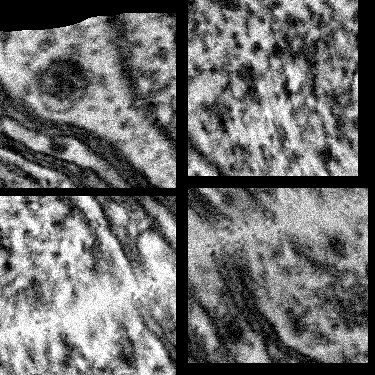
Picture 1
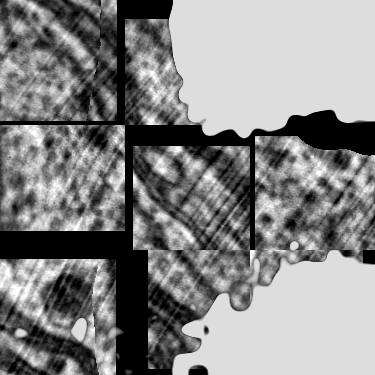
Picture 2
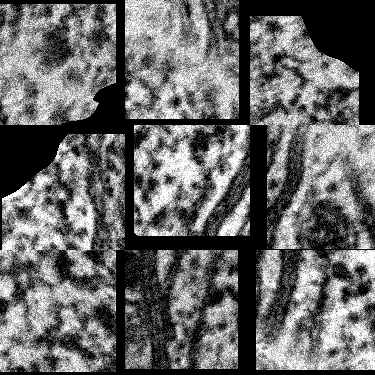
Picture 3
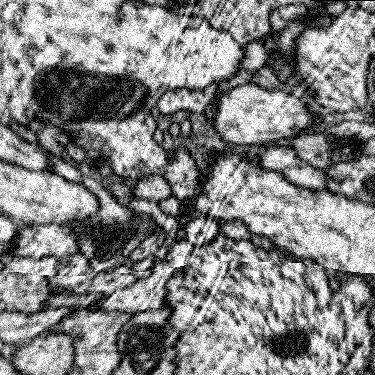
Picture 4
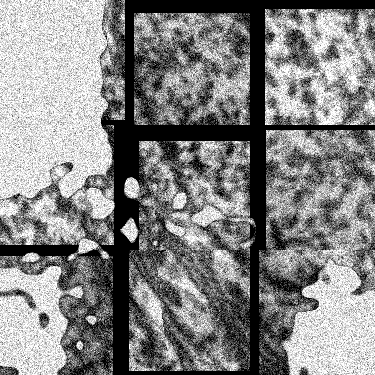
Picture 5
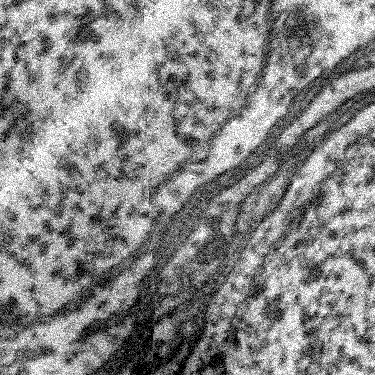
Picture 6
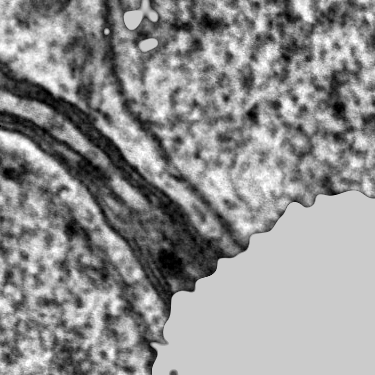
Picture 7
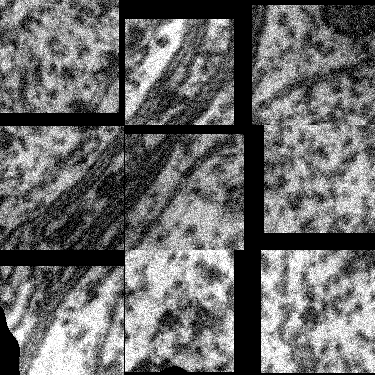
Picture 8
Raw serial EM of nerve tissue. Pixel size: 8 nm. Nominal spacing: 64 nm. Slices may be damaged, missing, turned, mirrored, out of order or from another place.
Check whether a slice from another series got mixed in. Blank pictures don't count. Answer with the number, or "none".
4

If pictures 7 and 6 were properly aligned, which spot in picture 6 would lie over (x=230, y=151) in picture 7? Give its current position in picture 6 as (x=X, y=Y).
(x=139, y=165)

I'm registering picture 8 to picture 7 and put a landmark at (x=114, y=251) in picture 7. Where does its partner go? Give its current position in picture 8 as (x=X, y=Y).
(x=106, y=131)

